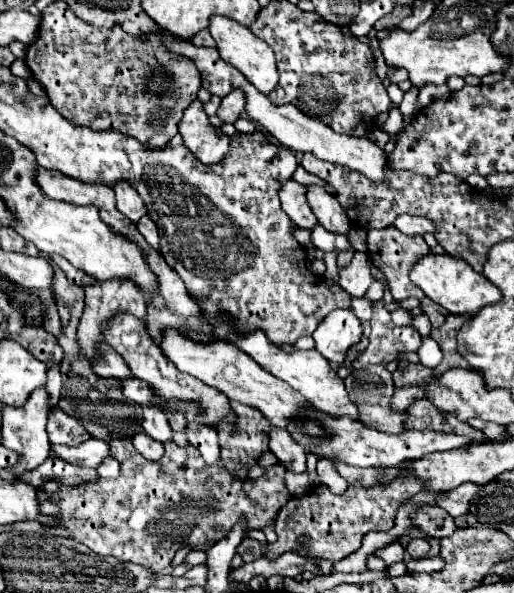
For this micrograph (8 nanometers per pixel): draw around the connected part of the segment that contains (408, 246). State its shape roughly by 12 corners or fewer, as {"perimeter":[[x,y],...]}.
{"perimeter":[[397,228],[369,232],[371,262],[387,276],[395,302],[421,300],[409,280],[429,254],[421,236]]}

